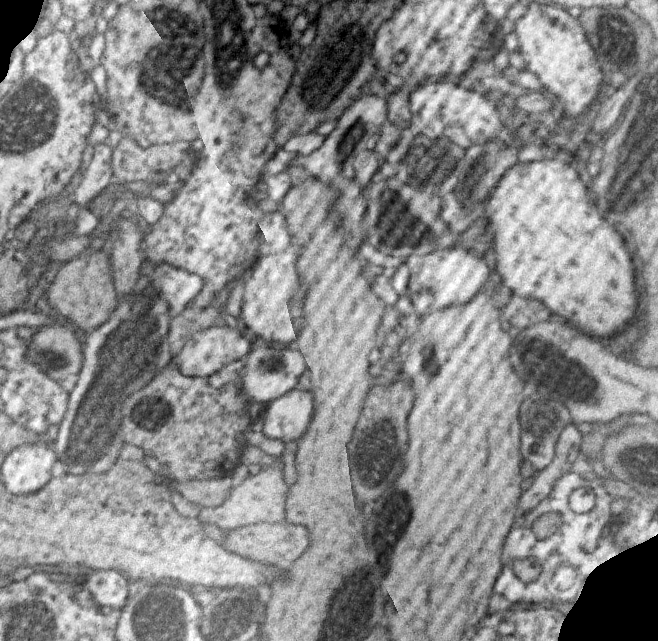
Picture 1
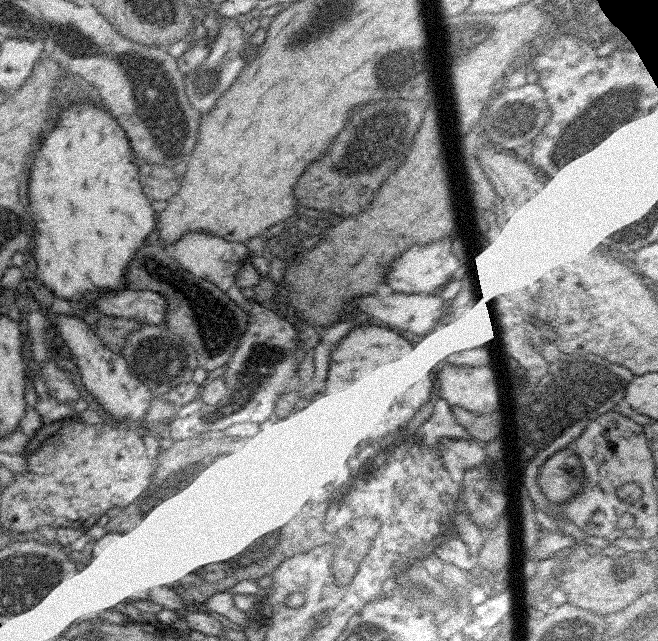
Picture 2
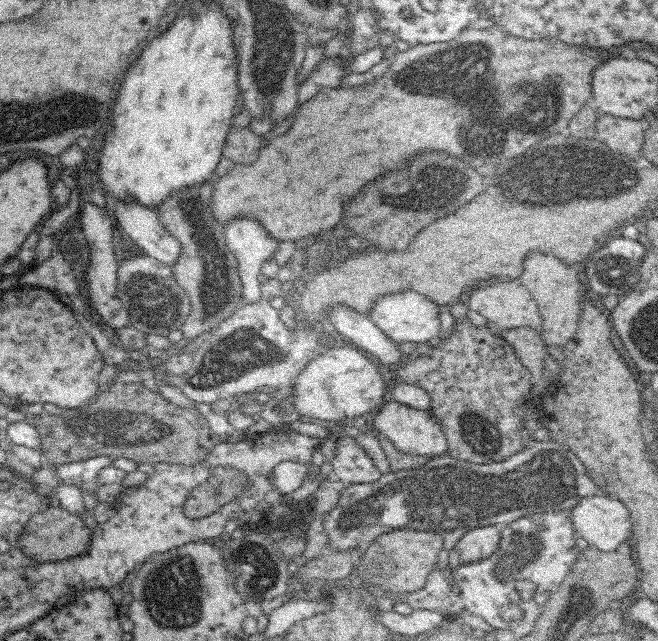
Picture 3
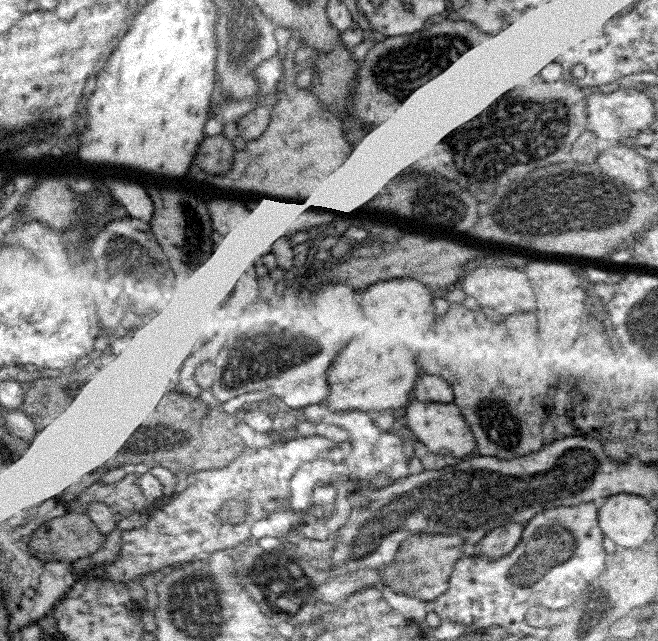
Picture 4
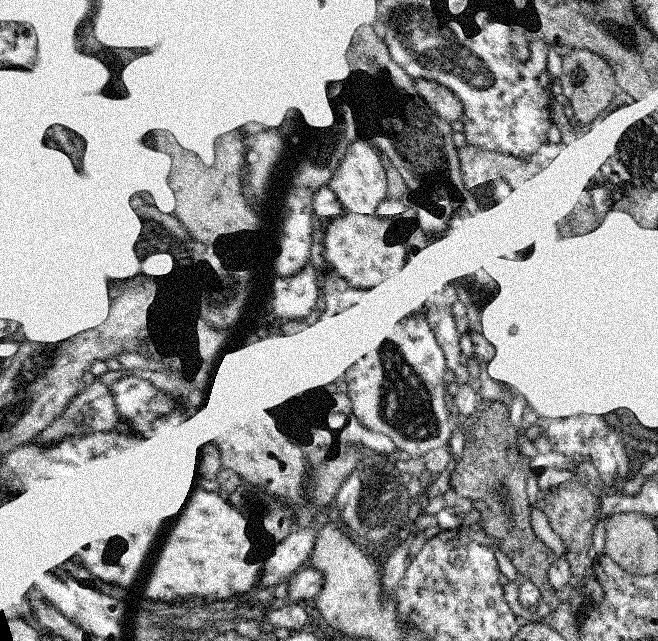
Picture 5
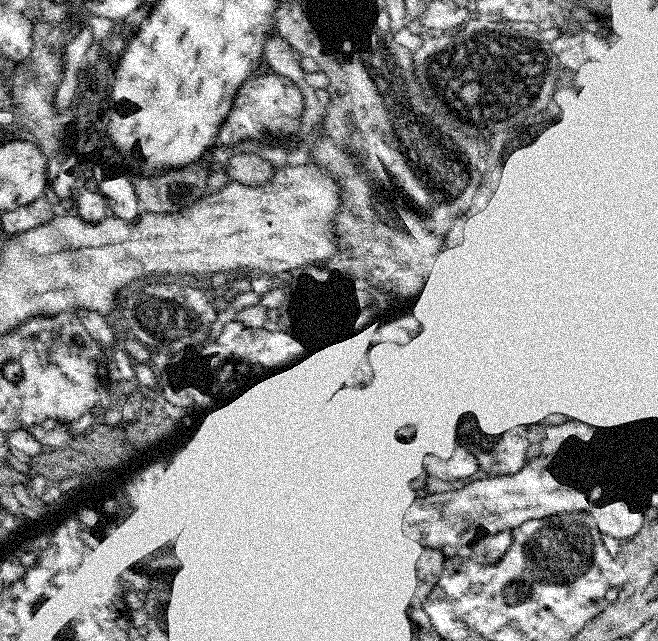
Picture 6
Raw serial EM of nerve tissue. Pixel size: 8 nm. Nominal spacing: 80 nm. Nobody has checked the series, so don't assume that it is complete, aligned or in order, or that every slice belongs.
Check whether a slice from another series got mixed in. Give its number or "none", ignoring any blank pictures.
none

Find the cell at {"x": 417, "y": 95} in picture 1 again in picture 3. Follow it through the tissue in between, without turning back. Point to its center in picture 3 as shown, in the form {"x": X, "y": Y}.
{"x": 102, "y": 278}

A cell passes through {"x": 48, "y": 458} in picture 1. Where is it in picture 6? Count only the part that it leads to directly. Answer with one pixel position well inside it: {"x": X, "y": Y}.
{"x": 616, "y": 511}

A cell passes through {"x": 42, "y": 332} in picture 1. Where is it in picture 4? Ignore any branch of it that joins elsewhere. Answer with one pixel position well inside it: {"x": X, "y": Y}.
{"x": 499, "y": 543}

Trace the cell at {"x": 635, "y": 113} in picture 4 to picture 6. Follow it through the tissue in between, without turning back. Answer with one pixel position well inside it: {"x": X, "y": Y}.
{"x": 585, "y": 52}

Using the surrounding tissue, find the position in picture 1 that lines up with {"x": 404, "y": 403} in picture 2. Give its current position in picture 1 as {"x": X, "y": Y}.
{"x": 257, "y": 302}

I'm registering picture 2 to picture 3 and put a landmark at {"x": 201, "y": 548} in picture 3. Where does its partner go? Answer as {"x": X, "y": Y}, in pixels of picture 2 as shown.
{"x": 369, "y": 613}

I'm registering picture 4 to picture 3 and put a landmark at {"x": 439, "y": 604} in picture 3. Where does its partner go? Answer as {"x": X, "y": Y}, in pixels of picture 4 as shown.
{"x": 464, "y": 610}

